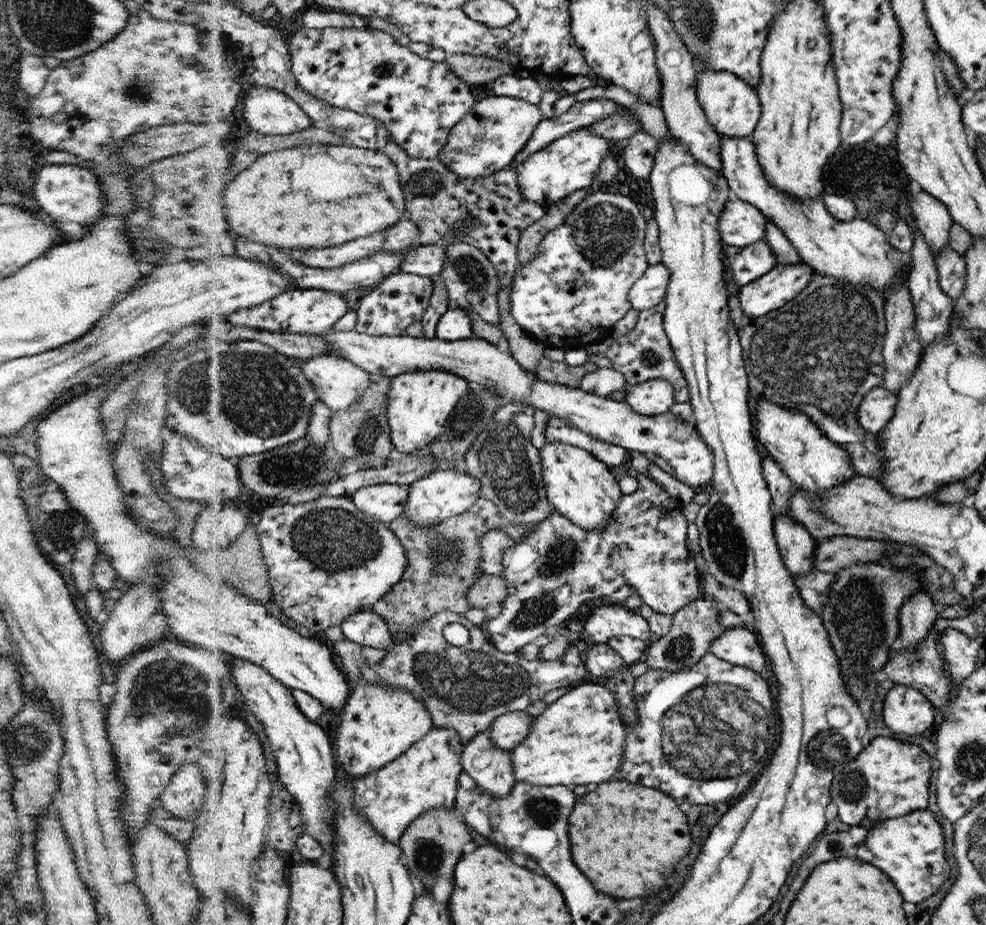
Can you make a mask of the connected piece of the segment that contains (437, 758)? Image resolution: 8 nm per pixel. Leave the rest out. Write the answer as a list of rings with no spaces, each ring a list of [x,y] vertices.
[[[435,727],[426,738],[414,744],[400,759],[372,774],[355,780],[356,808],[368,816],[376,831],[389,842],[401,845],[402,837],[414,820],[434,808],[457,808],[458,783],[464,766],[461,756],[464,745],[458,730]]]

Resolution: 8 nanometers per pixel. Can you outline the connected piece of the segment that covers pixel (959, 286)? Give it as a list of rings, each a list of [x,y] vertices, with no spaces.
[[[946,243],[938,253],[936,253],[935,264],[938,271],[938,282],[942,291],[952,300],[956,300],[966,285],[967,268],[964,256],[959,255]]]

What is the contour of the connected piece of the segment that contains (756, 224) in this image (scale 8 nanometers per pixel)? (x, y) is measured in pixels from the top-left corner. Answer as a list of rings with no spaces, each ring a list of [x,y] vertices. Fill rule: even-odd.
[[[728,200],[721,212],[720,232],[724,244],[744,248],[765,239],[766,216],[749,201]]]

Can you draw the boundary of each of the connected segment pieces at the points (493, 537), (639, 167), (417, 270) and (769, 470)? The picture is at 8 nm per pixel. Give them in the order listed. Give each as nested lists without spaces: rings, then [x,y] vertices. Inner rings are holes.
[[[494,527],[492,531],[486,531],[486,535],[482,535],[482,543],[480,543],[480,548],[482,548],[480,568],[484,575],[502,574],[504,551],[516,544],[515,540],[508,538],[502,527]]]
[[[644,130],[634,133],[626,142],[626,147],[623,149],[624,164],[633,178],[637,180],[649,178],[658,150],[656,142],[657,138]]]
[[[420,245],[420,247],[414,247],[406,255],[406,259],[402,263],[402,271],[436,278],[444,271],[448,259],[450,259],[448,247],[442,245]]]
[[[770,456],[764,458],[762,468],[764,468],[764,480],[770,488],[774,519],[780,515],[790,515],[790,510],[788,510],[789,498],[791,498],[794,490],[790,477]]]

